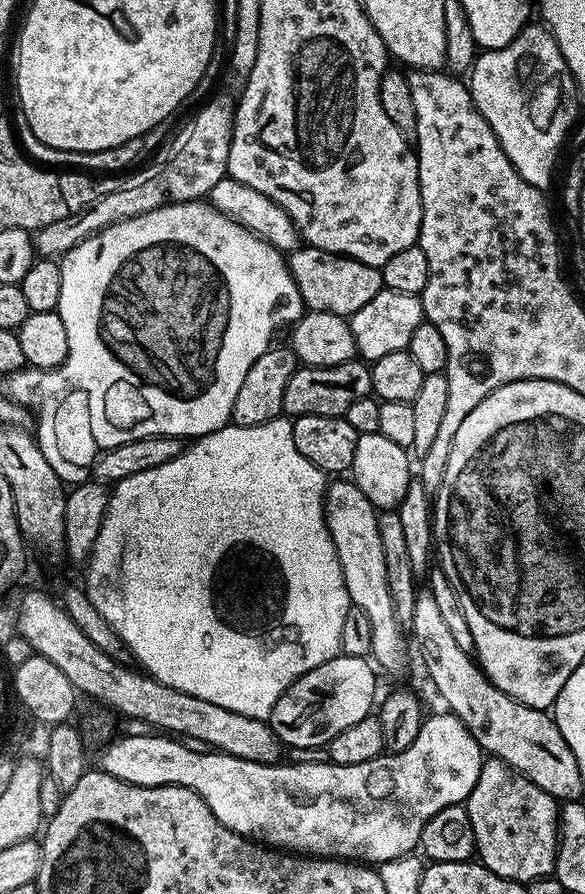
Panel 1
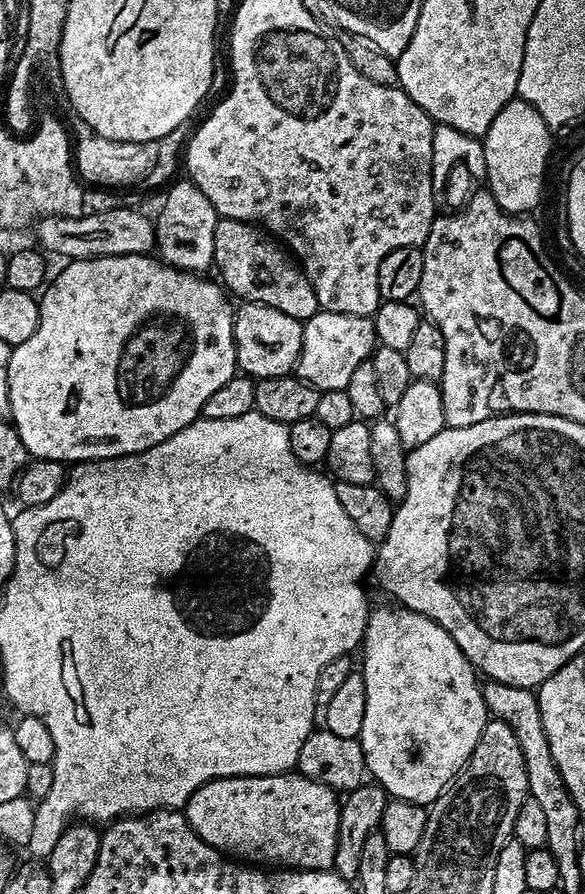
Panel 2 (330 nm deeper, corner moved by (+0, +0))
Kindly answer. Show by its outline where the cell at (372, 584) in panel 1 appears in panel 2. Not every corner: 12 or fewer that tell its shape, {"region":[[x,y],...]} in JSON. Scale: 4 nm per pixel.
{"region":[[373,607],[365,769],[428,806],[490,713],[441,624]]}

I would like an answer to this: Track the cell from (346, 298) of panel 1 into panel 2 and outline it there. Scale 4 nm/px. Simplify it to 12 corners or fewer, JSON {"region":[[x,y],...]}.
{"region":[[220,218],[214,268],[241,301],[303,322],[321,311],[267,231]]}

